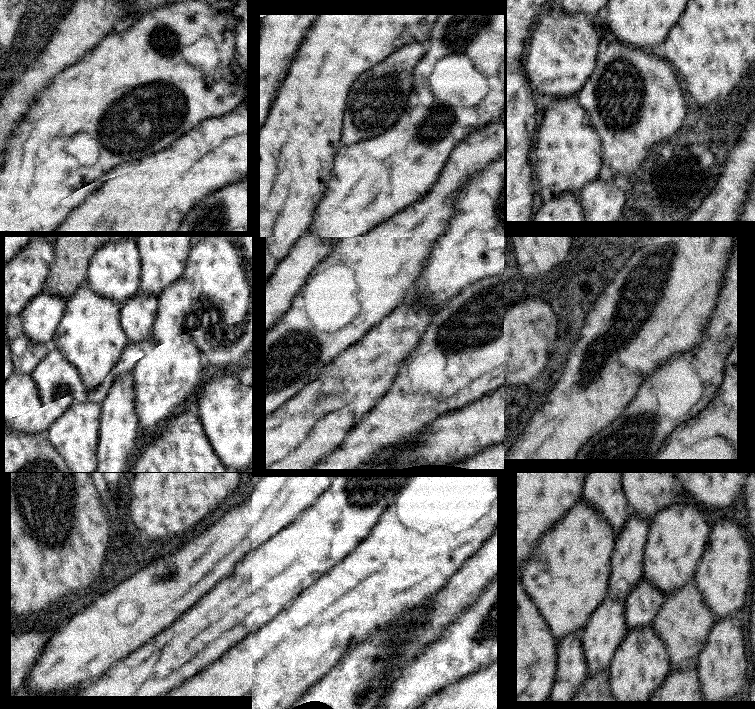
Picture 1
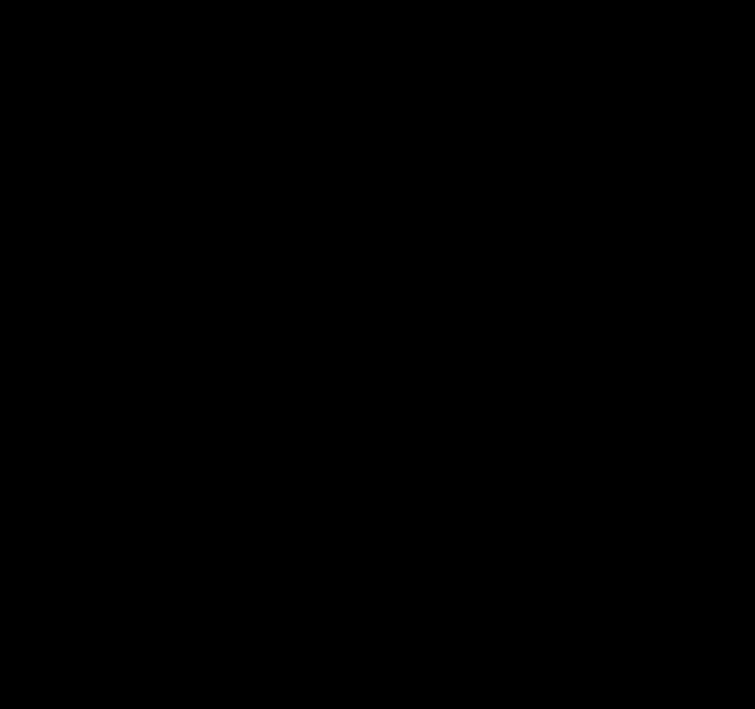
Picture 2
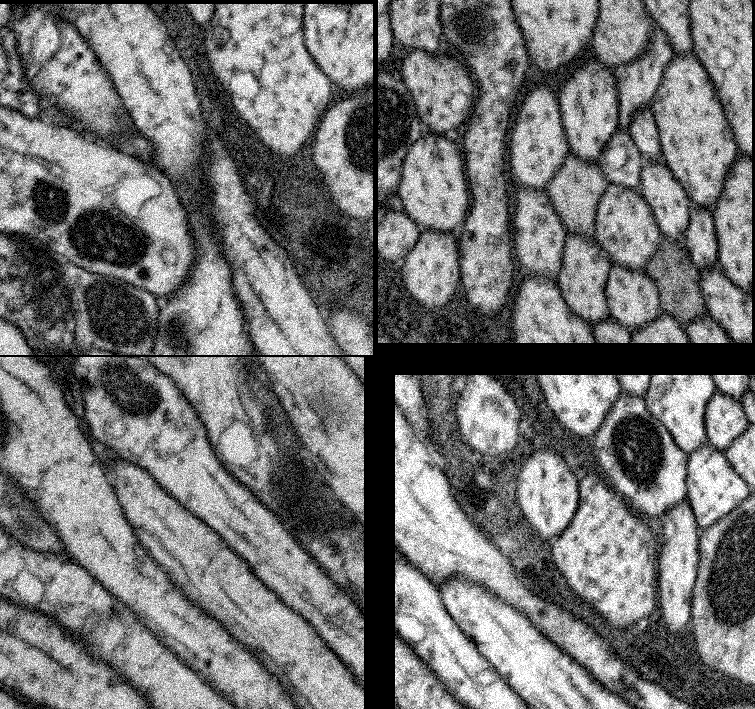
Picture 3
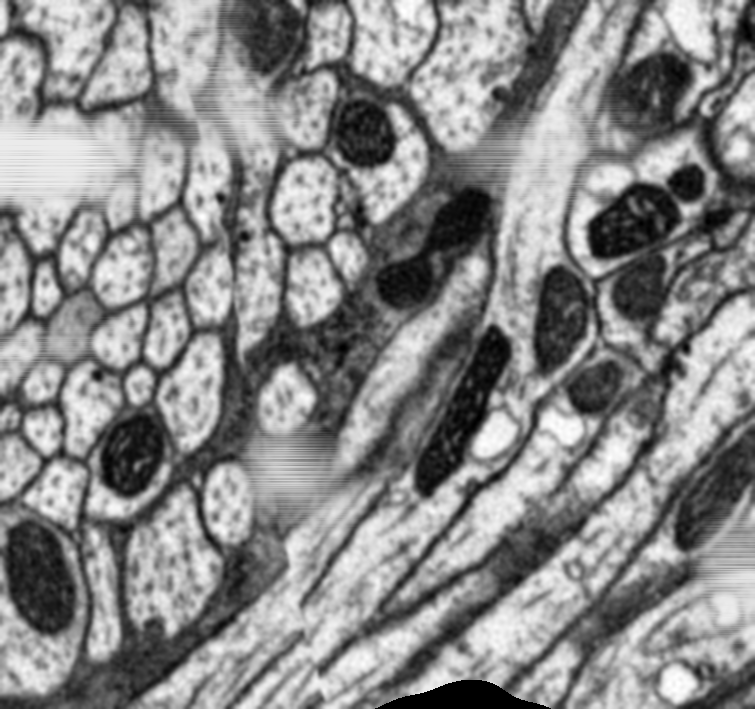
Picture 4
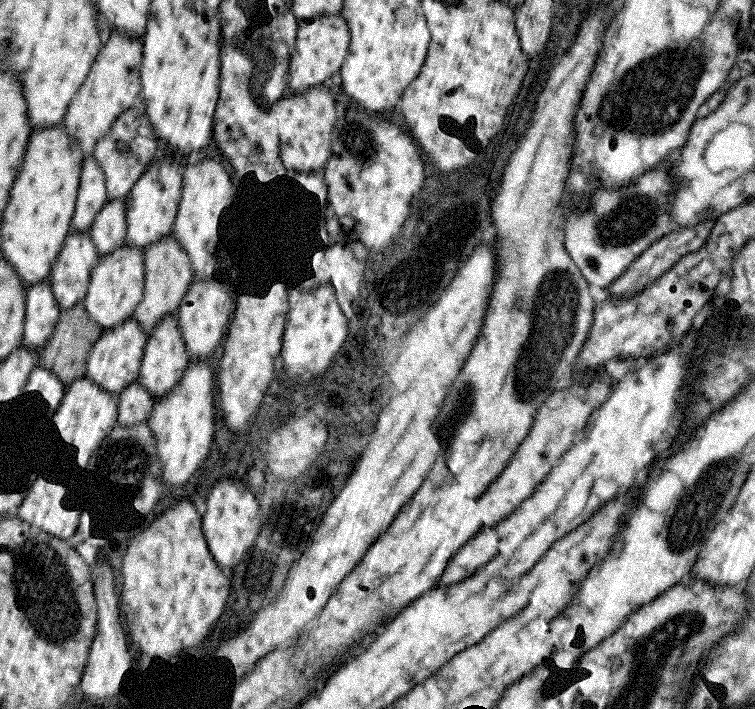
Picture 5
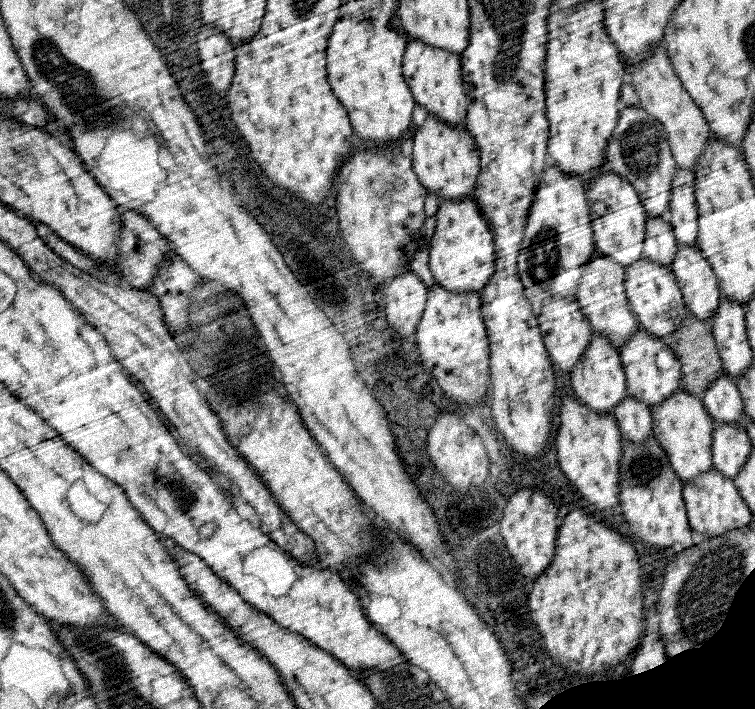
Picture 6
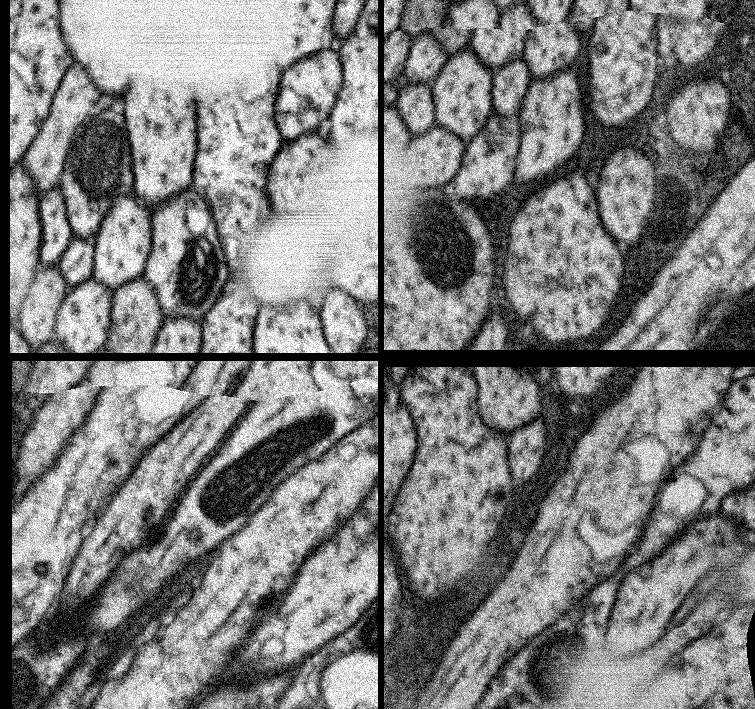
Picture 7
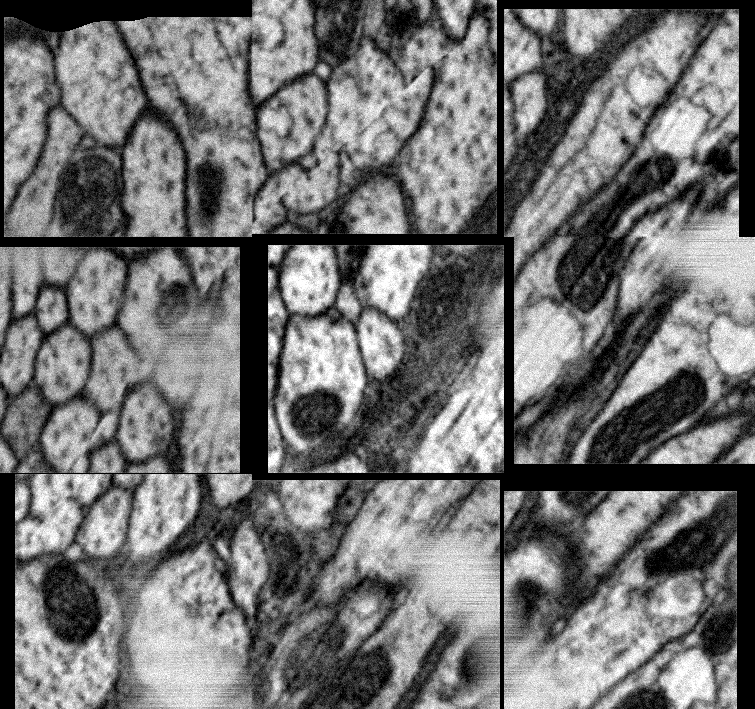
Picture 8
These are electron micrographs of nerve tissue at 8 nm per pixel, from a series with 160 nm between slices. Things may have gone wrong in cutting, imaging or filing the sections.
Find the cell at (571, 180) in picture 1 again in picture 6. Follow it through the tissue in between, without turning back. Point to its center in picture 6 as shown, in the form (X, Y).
(462, 255)

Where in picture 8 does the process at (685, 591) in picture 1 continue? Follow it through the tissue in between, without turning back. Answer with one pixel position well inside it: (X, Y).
(116, 367)

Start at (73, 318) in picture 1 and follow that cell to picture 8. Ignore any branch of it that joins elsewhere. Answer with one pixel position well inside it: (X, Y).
(59, 486)

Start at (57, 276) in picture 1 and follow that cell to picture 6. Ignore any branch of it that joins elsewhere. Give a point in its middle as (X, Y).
(694, 343)

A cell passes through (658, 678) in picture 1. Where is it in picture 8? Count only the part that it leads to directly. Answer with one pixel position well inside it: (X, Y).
(63, 364)

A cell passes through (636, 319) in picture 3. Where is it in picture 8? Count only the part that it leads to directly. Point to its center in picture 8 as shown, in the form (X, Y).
(67, 443)

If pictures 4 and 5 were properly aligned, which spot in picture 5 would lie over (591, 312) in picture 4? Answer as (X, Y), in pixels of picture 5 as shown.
(590, 313)

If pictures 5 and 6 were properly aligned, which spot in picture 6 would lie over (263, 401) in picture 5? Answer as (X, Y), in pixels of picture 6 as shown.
(496, 390)

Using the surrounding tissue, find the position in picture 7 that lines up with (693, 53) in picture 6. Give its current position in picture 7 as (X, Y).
(55, 52)

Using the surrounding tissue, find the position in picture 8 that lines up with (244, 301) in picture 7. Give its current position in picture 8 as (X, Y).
(278, 297)

